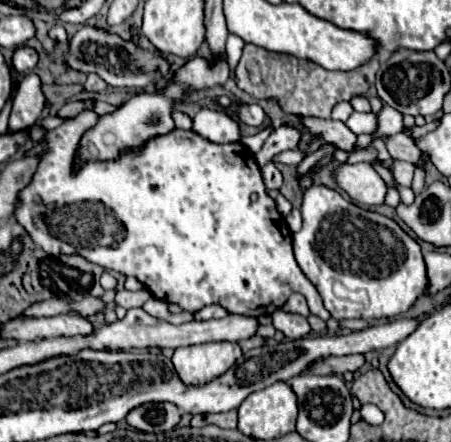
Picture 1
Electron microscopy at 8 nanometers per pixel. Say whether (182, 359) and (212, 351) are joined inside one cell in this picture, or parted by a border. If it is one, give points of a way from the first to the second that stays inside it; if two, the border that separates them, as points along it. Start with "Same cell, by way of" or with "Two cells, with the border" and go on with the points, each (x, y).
Same cell, by way of (199, 355)

